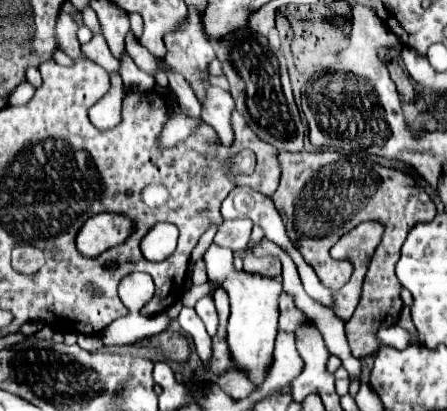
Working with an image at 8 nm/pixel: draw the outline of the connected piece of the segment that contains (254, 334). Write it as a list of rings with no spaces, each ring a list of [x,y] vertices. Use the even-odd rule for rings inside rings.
[[[211,243],[203,255],[207,265],[207,277],[211,283],[223,287],[231,301],[231,315],[227,323],[227,343],[231,351],[233,367],[249,377],[249,381],[259,389],[273,365],[273,345],[277,335],[277,299],[281,293],[281,279],[263,277],[257,273],[247,273],[243,269],[235,269],[233,251]]]

